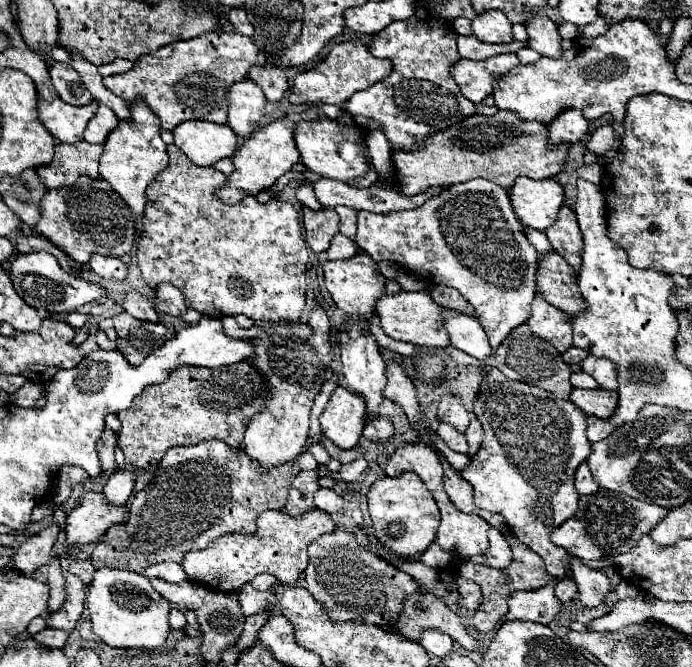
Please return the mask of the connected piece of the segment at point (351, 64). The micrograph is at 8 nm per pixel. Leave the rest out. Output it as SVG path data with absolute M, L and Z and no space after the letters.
M359 39L343 41L333 45L329 55L323 61L319 61L313 69L295 75L289 101L295 105L313 105L317 101L343 105L343 101L347 101L353 93L367 89L375 81L385 79L391 73L391 69L393 65L389 59L377 59L373 53L369 53L369 45L361 43Z

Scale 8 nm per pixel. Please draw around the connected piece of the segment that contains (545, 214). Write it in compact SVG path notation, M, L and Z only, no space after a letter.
M517 177L509 197L523 225L545 231L557 221L557 213L565 199L565 189L555 179Z

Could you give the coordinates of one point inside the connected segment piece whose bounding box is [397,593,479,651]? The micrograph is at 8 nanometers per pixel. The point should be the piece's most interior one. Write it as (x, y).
(423, 611)

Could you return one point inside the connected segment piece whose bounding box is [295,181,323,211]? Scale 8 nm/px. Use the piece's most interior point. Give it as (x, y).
(305, 196)

